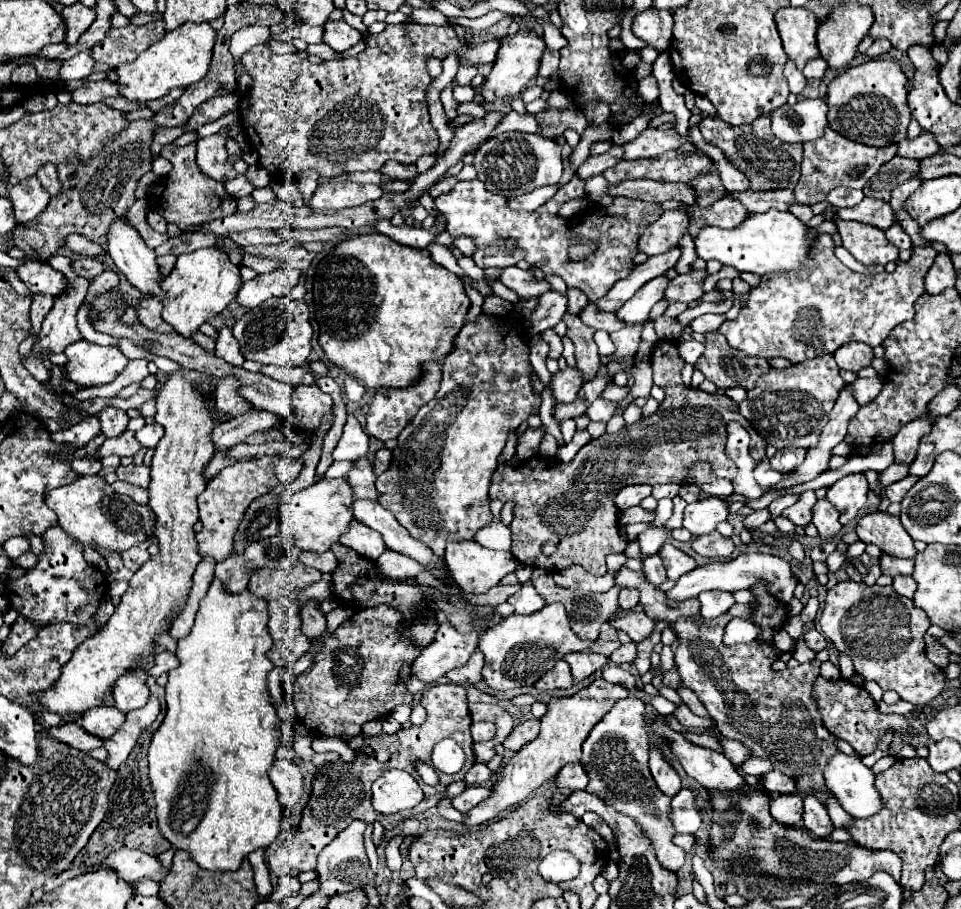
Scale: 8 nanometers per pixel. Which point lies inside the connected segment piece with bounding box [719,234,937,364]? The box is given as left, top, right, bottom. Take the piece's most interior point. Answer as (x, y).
(846, 306)

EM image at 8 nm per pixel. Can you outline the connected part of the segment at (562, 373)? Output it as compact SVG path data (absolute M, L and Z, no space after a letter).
M579 368L559 370L557 374L553 374L553 380L551 380L553 396L555 396L557 402L569 404L577 398L583 384L585 384L585 380L583 380L583 372Z

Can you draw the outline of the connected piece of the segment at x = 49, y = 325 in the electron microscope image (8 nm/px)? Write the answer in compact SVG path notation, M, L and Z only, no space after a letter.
M51 256L51 258L49 258L49 264L51 264L57 272L61 272L61 274L65 276L65 280L67 280L67 288L61 292L61 296L55 298L53 308L49 310L49 314L47 314L45 320L43 320L41 338L39 338L39 342L33 346L33 354L35 354L35 356L41 356L43 350L49 350L49 352L63 352L67 344L77 342L77 340L83 338L83 336L79 334L79 330L77 330L75 314L77 314L79 306L83 304L83 298L85 298L85 294L87 294L87 288L89 288L91 280L93 280L93 278L77 276L75 270L73 270L73 266L71 266L71 258L65 258L65 256Z

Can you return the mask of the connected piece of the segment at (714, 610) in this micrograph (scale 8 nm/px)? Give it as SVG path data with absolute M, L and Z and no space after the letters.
M709 590L709 592L699 594L699 602L701 602L701 616L703 618L717 618L717 616L725 614L735 604L735 598L731 592Z

